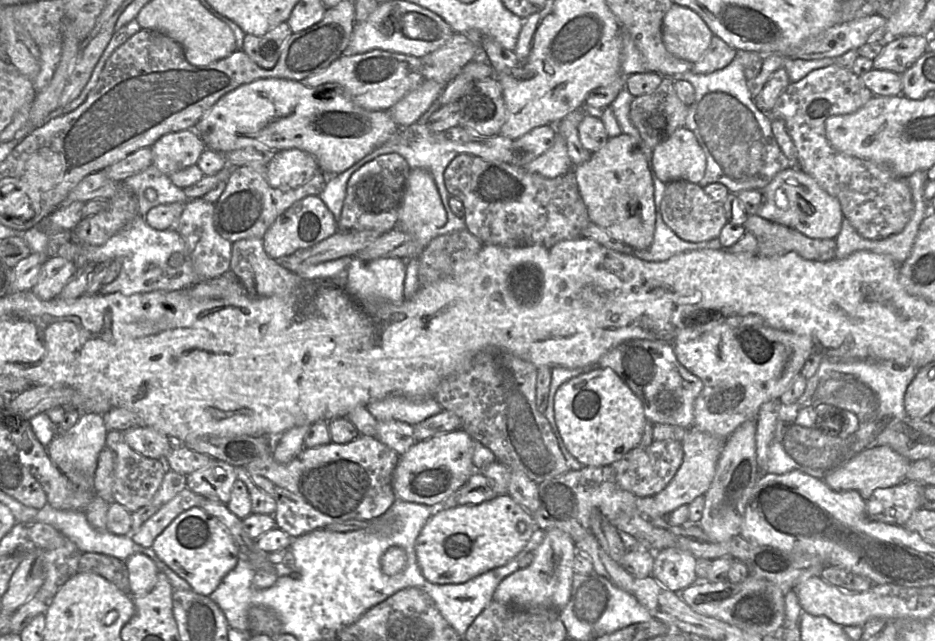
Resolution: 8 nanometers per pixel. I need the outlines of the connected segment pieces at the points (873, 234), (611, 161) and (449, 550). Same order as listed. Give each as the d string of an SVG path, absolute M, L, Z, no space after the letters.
M834 63L814 70L801 80L790 83L768 115L771 119L784 121L797 151L796 167L815 179L821 188L839 201L844 218L858 234L867 239L878 240L899 233L911 217L913 201L907 177L897 175L888 166L835 150L830 145L825 131L825 122L830 116L854 113L873 96L875 95L864 85L859 76Z
M622 133L609 137L606 144L592 153L590 159L574 167L582 199L588 209L591 222L601 226L616 239L625 242L634 249L644 250L651 246L655 231L654 185L647 158L637 141Z
M509 495L480 504L444 508L433 514L415 541L417 562L424 578L436 584L463 583L511 561L538 529L532 515Z

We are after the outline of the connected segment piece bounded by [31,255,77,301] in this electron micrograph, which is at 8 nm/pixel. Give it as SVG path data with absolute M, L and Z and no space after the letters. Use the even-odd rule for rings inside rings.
M59 255L49 257L41 269L38 281L31 290L44 301L52 300L59 296L76 271L77 267L73 262Z

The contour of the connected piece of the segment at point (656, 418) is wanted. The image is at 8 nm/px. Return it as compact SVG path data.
M629 340L611 349L599 360L597 367L611 368L640 399L648 422L689 429L694 426L694 403L703 389L702 381L677 360L673 346L662 341Z

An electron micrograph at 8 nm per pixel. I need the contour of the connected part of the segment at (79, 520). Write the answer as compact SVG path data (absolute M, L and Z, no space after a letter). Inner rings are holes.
M46 504L41 509L38 510L38 513L33 521L26 523L28 526L32 523L40 521L52 525L61 533L63 533L67 538L73 541L79 549L84 552L95 552L103 553L113 557L116 557L124 562L127 559L136 553L143 553L150 557L156 564L158 570L163 572L169 579L170 584L174 590L182 589L193 591L191 585L171 570L155 553L152 547L143 547L133 541L131 535L118 535L114 534L108 530L97 530L94 529L88 522L86 514L84 511L77 510L59 510L52 507L50 504Z

